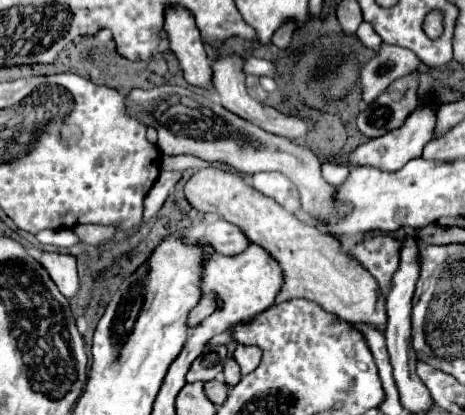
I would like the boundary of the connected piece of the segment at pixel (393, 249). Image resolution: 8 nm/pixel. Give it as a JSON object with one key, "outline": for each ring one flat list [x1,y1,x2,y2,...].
{"outline":[[374,236,348,250,348,254,354,256,378,280,382,294,388,294,388,278,392,270,396,270,398,252,400,240,392,236]]}

